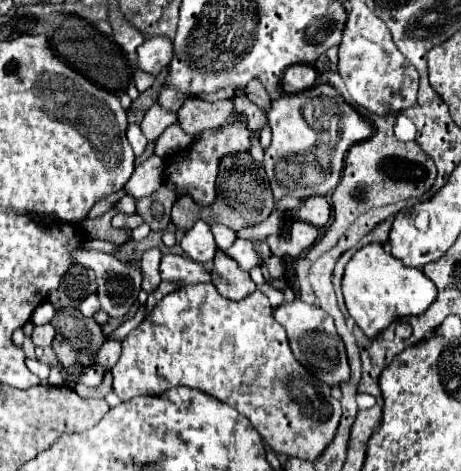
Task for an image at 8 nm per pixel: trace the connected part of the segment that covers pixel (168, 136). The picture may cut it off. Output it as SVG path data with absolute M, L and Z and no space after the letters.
M173 123L169 125L157 139L157 147L155 147L155 153L159 157L167 157L167 155L173 155L173 153L181 153L187 149L187 143L193 141L193 137L189 133L183 131L181 123Z

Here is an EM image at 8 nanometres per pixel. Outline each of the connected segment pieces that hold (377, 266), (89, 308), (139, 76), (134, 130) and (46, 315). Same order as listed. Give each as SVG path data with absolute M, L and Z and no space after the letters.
M369 243L361 247L345 267L343 295L349 315L367 333L367 337L379 335L385 327L401 317L425 313L437 297L437 287L425 277L421 269L405 267L397 261L381 243Z
M89 295L89 297L81 303L79 311L81 311L85 317L93 317L93 315L99 311L99 299L97 299L97 295Z
M139 69L134 72L133 81L139 91L147 91L147 89L153 85L151 73L143 73L143 71L139 71Z
M129 125L129 127L127 127L127 139L129 139L135 155L139 157L139 155L145 151L145 147L147 147L147 137L143 135L141 127L139 127L139 125Z
M45 301L43 305L39 305L35 309L31 321L33 321L33 325L43 325L43 323L49 323L53 317L55 317L55 309L53 309L53 305L49 301Z

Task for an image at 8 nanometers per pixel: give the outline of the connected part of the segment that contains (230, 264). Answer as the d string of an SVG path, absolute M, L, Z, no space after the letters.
M217 251L213 263L215 265L211 271L211 279L223 297L227 297L231 301L241 301L255 291L255 283L249 277L249 273L241 271L233 259L229 259L227 255Z

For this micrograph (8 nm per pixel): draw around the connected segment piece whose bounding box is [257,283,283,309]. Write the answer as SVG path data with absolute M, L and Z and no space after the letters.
M263 283L263 285L259 285L257 289L269 297L269 301L271 301L271 307L273 307L273 309L275 309L279 303L283 303L283 293L281 293L281 291L277 291L277 289L273 289L271 285Z

